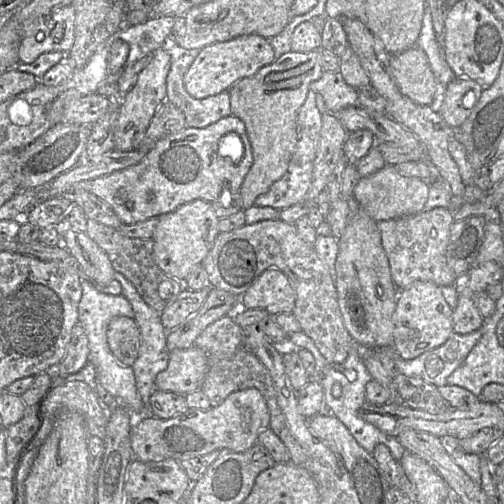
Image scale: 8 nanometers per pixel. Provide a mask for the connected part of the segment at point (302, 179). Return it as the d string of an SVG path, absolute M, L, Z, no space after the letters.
M309 90L307 98L298 112L298 142L286 173L278 181L274 182L266 193L258 196L254 205L272 207L280 211L305 200L306 194L312 184L314 160L316 158L323 121L323 114L321 114L316 105L316 94L314 91Z

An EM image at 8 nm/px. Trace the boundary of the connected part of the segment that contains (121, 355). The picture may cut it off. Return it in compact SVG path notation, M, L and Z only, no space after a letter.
M116 316L107 328L107 342L116 359L125 366L132 366L141 346L139 327L133 318Z

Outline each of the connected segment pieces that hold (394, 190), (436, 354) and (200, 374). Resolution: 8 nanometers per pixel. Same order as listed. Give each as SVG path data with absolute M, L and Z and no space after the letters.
M385 165L374 174L361 177L355 188L354 198L360 209L376 222L411 216L423 211L429 195L429 184L417 177L405 177L398 173L395 165Z
M482 327L468 334L452 332L443 345L411 360L402 359L396 354L394 361L396 370L436 387L446 386L447 378L464 362L482 334Z
M198 347L171 350L167 368L156 376L155 388L186 395L200 389L207 369L207 355Z

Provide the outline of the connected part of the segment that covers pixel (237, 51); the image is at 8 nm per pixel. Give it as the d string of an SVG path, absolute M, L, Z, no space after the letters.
M257 34L217 42L199 50L194 62L184 75L184 87L191 97L204 99L229 90L241 79L254 76L262 67L272 64L275 60L269 39Z

